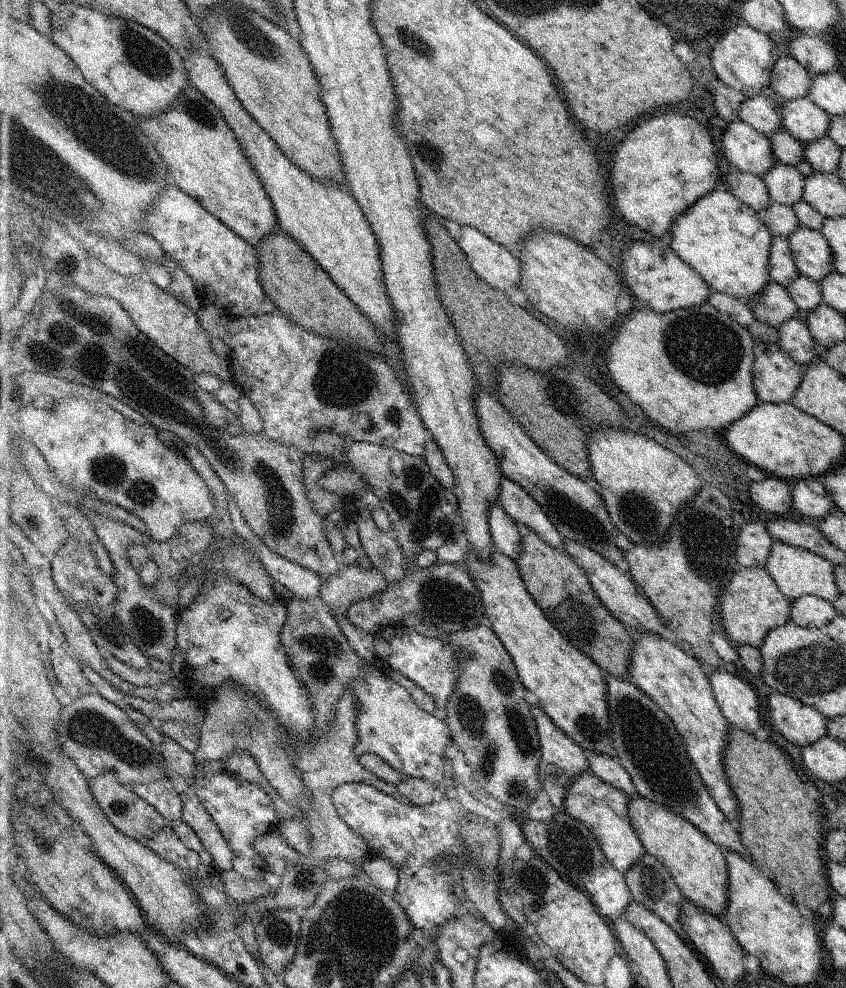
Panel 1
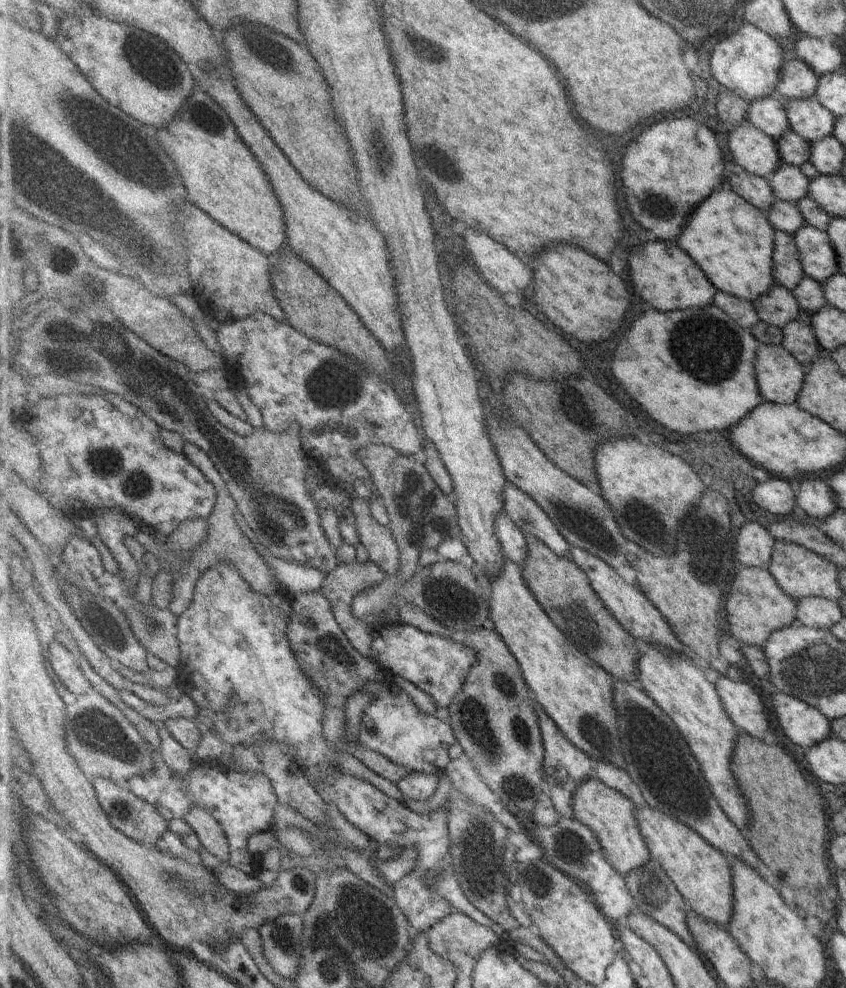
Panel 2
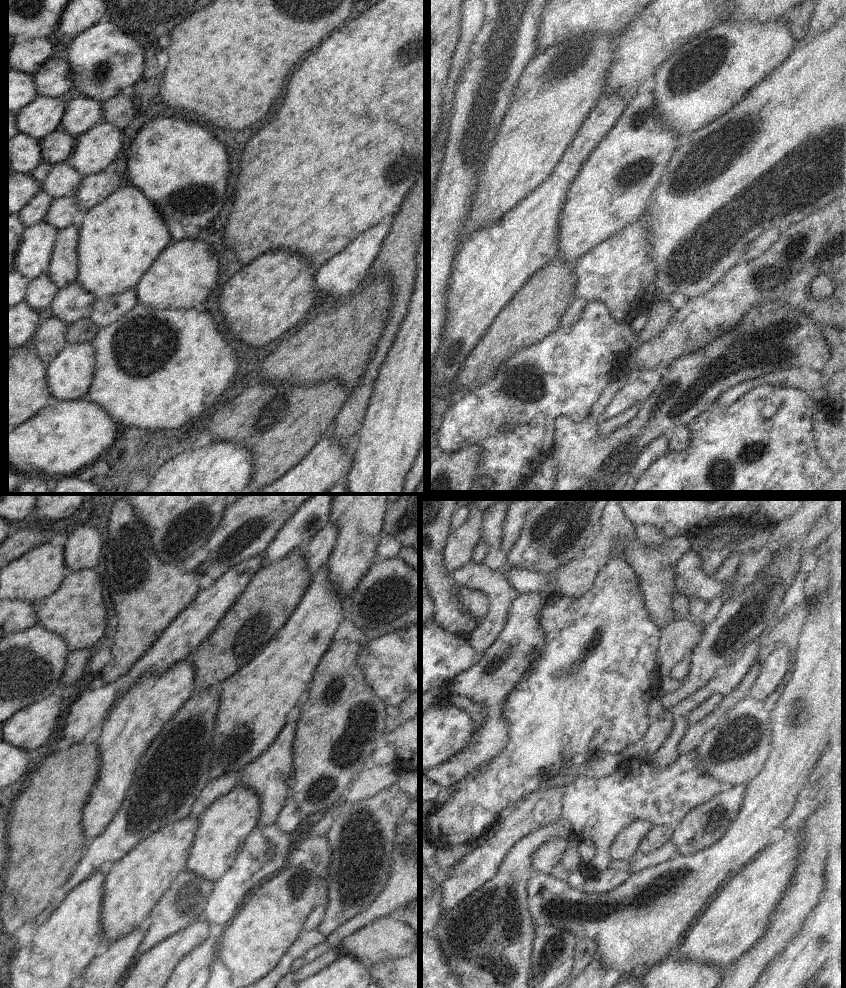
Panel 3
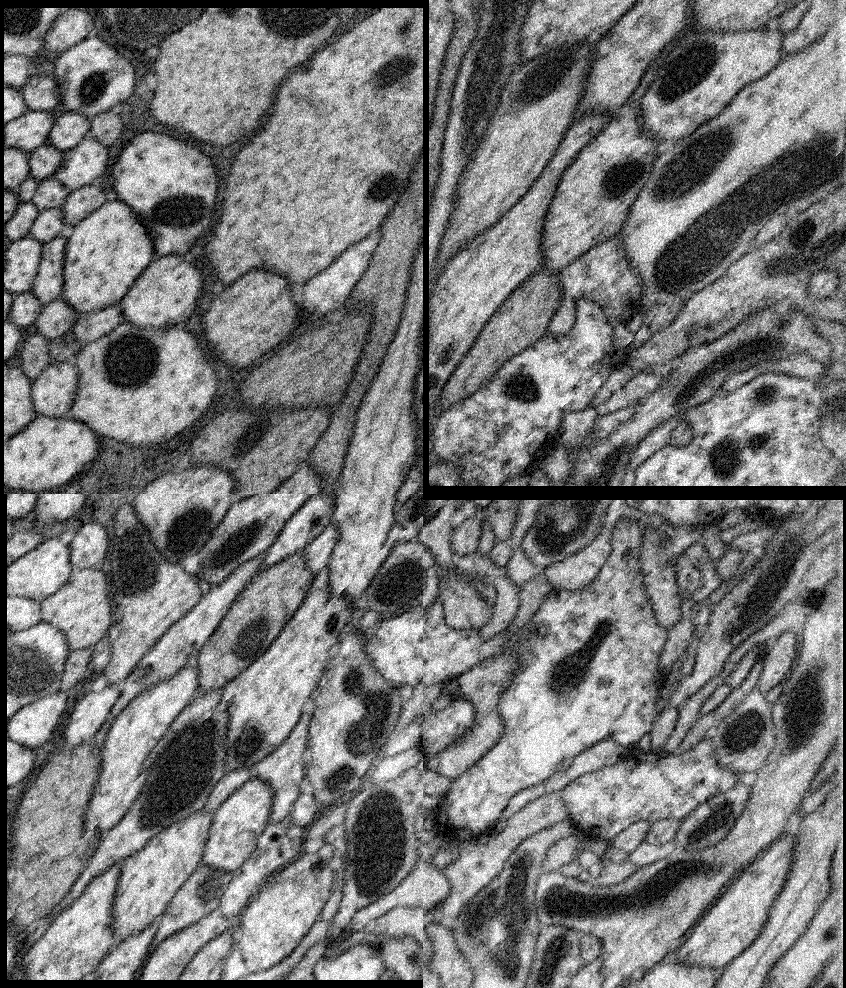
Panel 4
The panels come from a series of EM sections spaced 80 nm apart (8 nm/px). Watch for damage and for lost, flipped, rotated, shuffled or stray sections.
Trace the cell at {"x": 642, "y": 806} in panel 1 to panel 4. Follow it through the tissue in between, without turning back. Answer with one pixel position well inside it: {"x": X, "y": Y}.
{"x": 149, "y": 881}

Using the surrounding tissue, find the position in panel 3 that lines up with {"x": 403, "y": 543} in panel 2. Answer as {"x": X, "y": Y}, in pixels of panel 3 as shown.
{"x": 436, "y": 549}

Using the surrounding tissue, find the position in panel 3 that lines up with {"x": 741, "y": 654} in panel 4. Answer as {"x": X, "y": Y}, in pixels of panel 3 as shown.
{"x": 734, "y": 660}

